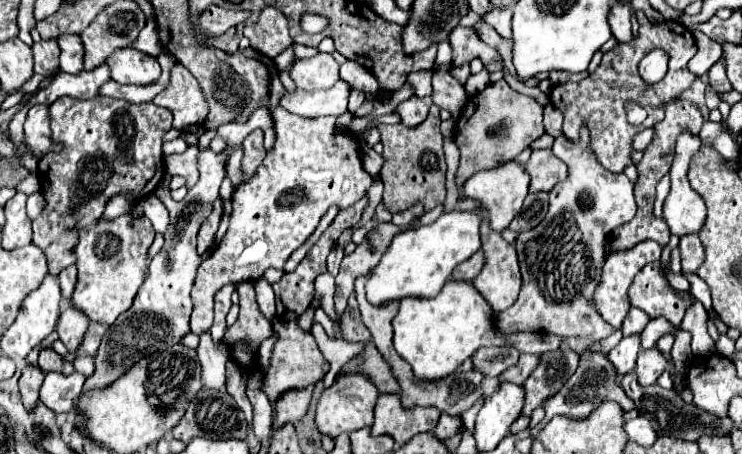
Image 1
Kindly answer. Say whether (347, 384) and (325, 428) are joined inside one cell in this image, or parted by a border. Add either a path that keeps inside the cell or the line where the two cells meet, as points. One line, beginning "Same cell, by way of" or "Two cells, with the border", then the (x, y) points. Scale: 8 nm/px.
Same cell, by way of (341, 407)

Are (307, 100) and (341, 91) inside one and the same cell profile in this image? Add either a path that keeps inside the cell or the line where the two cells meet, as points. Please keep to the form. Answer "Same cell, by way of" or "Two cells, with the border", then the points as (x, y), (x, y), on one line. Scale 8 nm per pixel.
Same cell, by way of (324, 98)

